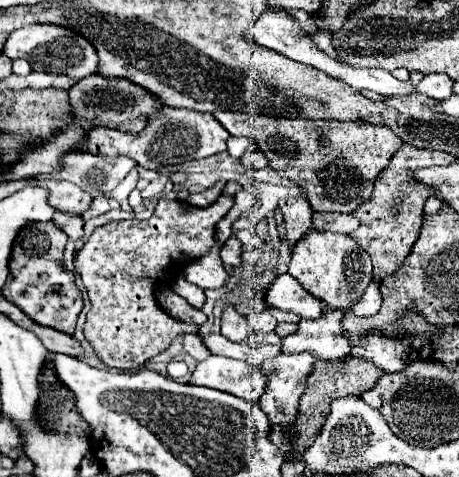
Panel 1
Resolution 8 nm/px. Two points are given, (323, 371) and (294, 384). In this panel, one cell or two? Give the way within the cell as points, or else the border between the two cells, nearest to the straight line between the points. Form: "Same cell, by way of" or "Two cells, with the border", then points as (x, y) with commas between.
Two cells, with the border (289, 431), (293, 427), (295, 419), (297, 419), (297, 407), (305, 390), (305, 381), (320, 360)

